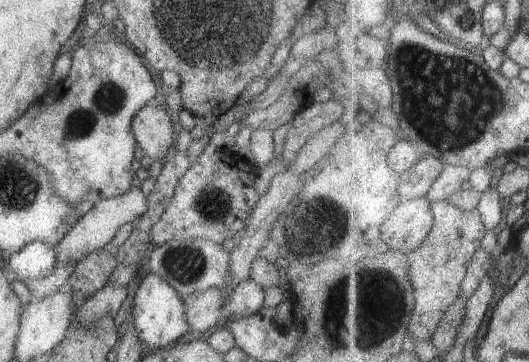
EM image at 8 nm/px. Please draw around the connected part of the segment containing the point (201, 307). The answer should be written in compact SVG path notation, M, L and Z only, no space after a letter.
M207 289L196 295L185 295L181 300L184 304L184 315L190 328L190 335L205 336L207 330L217 324L221 314L219 290Z

